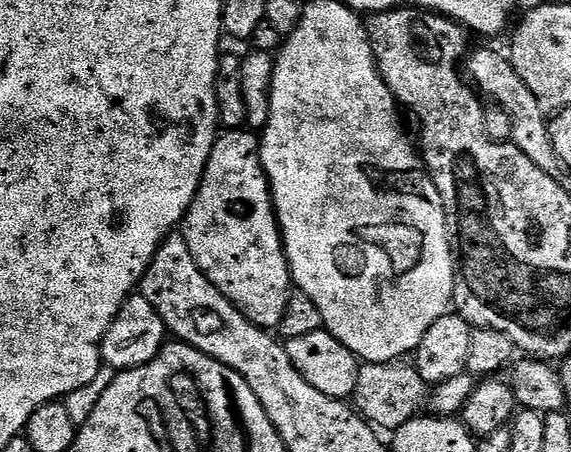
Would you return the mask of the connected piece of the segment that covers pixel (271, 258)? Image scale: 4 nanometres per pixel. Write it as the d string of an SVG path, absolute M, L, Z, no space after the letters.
M245 128L226 131L212 147L202 182L184 218L184 236L199 269L260 328L277 330L292 292L289 263L283 248L265 249L266 229L258 225L271 204L270 180L262 166L260 137Z

